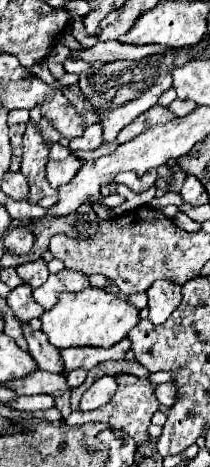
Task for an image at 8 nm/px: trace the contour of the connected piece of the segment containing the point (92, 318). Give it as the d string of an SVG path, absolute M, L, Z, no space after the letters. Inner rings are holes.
M89 286L83 292L59 294L59 302L41 316L41 322L49 342L59 350L71 346L111 348L119 340L127 338L129 330L139 324L139 308L135 308L129 300L119 298L119 294Z

